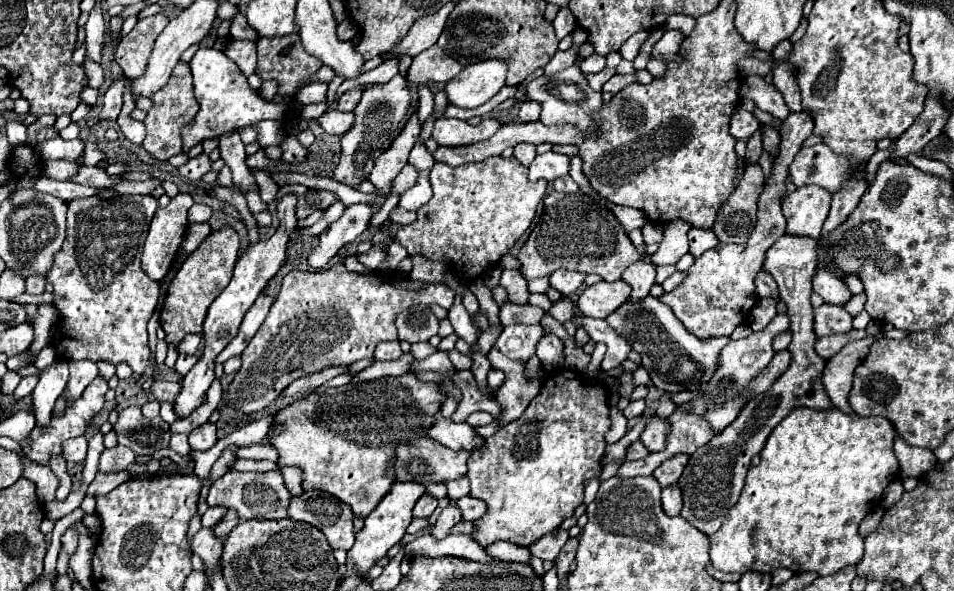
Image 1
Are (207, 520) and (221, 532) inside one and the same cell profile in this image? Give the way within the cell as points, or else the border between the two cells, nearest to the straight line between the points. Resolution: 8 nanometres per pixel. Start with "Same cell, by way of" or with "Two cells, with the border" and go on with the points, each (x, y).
Two cells, with the border (212, 528), (213, 526), (216, 526), (226, 516), (228, 509)

